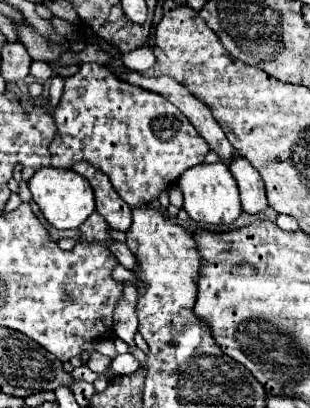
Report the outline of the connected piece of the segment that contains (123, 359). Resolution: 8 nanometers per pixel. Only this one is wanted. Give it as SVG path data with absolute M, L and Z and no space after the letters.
M125 352L125 354L119 354L119 356L113 360L111 370L113 370L113 376L121 376L121 374L131 374L131 372L135 372L139 366L141 366L139 360L137 360L133 354Z

